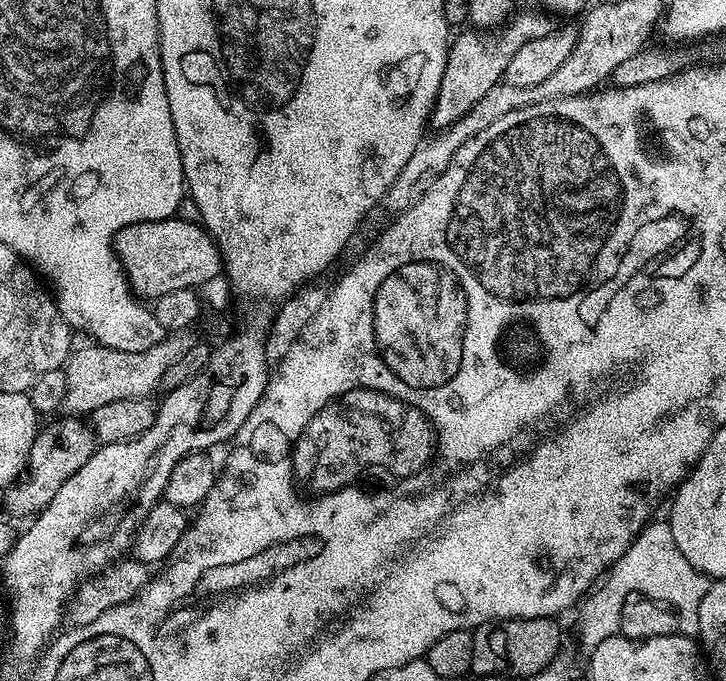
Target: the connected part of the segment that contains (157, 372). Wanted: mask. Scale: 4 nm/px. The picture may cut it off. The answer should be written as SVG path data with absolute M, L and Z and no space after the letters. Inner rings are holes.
M185 330L179 334L165 335L154 346L137 352L114 350L113 348L77 347L69 355L67 364L63 367L65 374L65 396L62 405L67 415L77 418L87 417L98 406L106 406L109 402L122 402L122 398L151 397L152 391L160 388L160 379L190 346L198 343L196 336L191 336L191 331Z

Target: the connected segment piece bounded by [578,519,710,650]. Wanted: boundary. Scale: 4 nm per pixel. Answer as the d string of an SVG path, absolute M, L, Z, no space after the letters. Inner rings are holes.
M667 519L655 520L645 524L626 554L622 554L622 558L612 564L607 575L579 605L580 644L585 650L597 648L606 642L606 638L619 633L622 602L626 602L626 598L633 594L658 594L659 599L667 602L675 612L681 629L695 629L698 606L702 606L702 598L710 583L709 577L686 562L686 554L682 554L682 550L678 550L678 542L674 542L671 523Z

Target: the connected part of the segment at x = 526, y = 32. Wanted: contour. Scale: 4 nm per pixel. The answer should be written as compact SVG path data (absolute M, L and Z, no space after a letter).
M543 10L536 12L517 11L507 22L499 28L491 30L471 30L464 32L460 37L451 41L446 58L446 70L442 70L442 82L438 86L436 101L432 107L430 124L433 129L439 130L458 122L466 110L486 94L486 90L501 83L506 70L506 62L514 58L514 53L526 42L534 42L536 38L546 38L548 32L553 31L549 13Z

